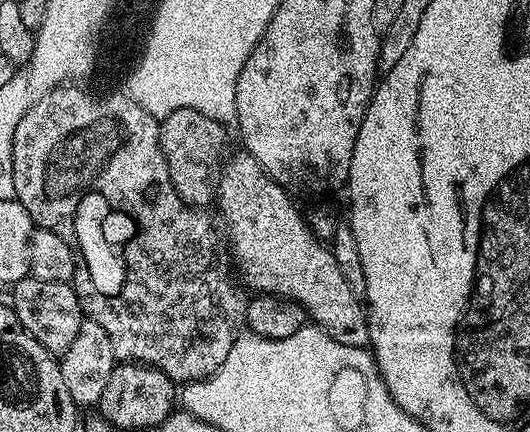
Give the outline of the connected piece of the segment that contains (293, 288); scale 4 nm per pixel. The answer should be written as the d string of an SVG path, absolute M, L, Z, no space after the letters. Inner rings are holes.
M240 152L229 158L222 163L217 175L217 207L219 206L219 214L223 217L222 229L229 243L230 257L237 267L238 277L243 277L252 286L252 291L276 294L301 304L308 319L329 336L333 336L337 344L349 344L349 348L370 347L371 337L364 303L360 295L355 294L353 288L349 288L341 268L337 268L337 260L331 255L330 245L312 232L310 221L305 214L303 218L302 212L295 207L296 199L263 171L252 154Z

